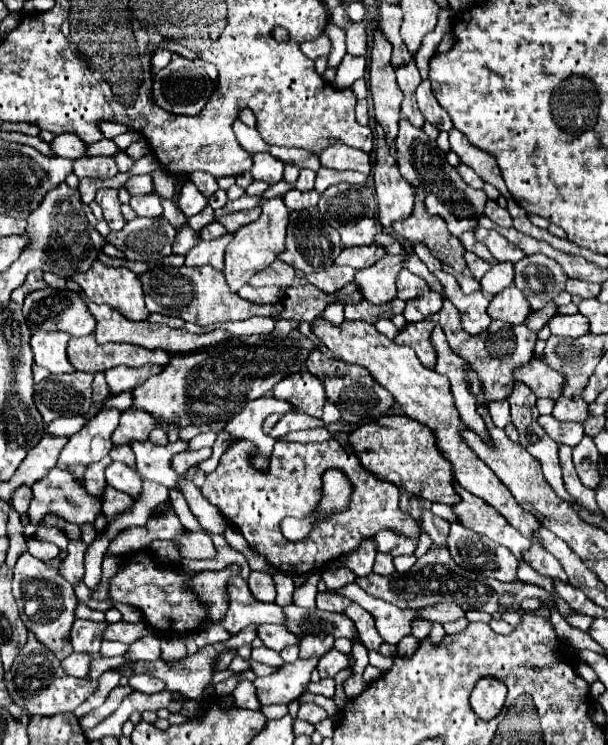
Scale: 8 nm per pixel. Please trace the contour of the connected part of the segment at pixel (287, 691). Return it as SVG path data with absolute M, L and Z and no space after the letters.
M297 660L293 664L283 664L275 674L267 678L255 678L253 686L257 700L265 704L289 704L299 698L309 684L309 676L315 670L317 660Z

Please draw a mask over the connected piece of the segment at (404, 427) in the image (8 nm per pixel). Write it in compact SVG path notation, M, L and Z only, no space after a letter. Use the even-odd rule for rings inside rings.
M389 414L367 424L359 424L349 434L349 444L361 460L363 468L371 472L375 478L391 482L399 490L405 490L429 502L441 502L449 506L459 502L459 496L451 486L451 464L447 464L441 452L437 452L435 438L431 436L431 430L427 430L427 426L407 416Z

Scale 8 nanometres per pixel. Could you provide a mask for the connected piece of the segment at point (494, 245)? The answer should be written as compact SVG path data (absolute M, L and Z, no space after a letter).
M475 228L475 240L481 242L481 244L485 244L485 246L491 250L493 258L499 260L499 262L509 260L509 262L515 264L517 260L521 260L521 258L525 256L523 250L519 250L515 244L511 244L511 242L509 242L505 236L501 236L497 230Z

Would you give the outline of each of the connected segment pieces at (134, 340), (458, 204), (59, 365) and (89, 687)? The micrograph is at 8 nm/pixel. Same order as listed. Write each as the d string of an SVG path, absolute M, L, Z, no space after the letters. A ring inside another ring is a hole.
M89 304L89 310L91 310L91 314L97 320L95 338L97 338L99 344L105 344L105 342L127 342L127 344L137 344L137 346L149 348L149 350L161 348L161 350L165 350L169 354L189 354L189 352L195 352L199 348L215 346L221 340L227 340L229 338L229 334L225 330L213 330L213 332L207 332L207 334L191 334L185 328L177 330L177 328L169 328L165 324L131 322L131 320L125 320L125 316L119 310L115 310L111 306L103 306L103 304L101 306L99 304Z
M407 118L399 120L399 134L395 138L395 150L397 150L397 164L401 170L401 176L411 186L419 186L425 192L425 206L429 212L439 214L453 236L461 236L463 232L477 226L477 218L485 208L487 194L483 190L475 190L467 186L457 170L447 164L445 152L439 150L439 146L421 130L415 128Z
M31 332L31 350L35 354L35 364L47 368L51 374L65 374L73 372L67 360L67 340L71 336L67 332Z
M27 632L25 646L19 650L11 670L5 674L5 684L7 684L7 690L15 704L19 704L25 712L39 714L39 716L73 712L97 688L97 680L93 680L89 676L75 678L75 676L69 676L67 672L63 672L57 656L45 644L41 644L31 632Z

